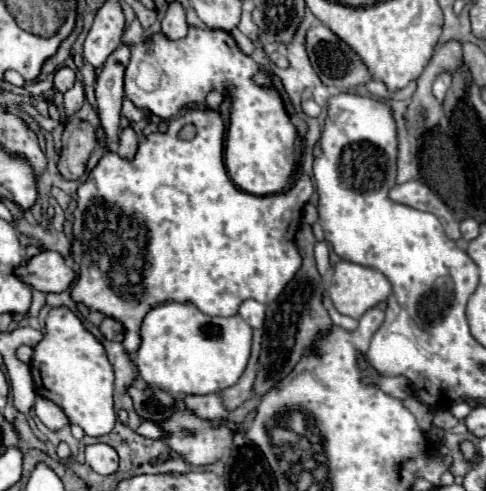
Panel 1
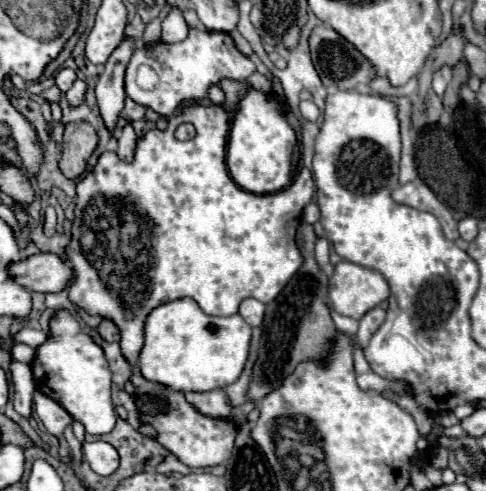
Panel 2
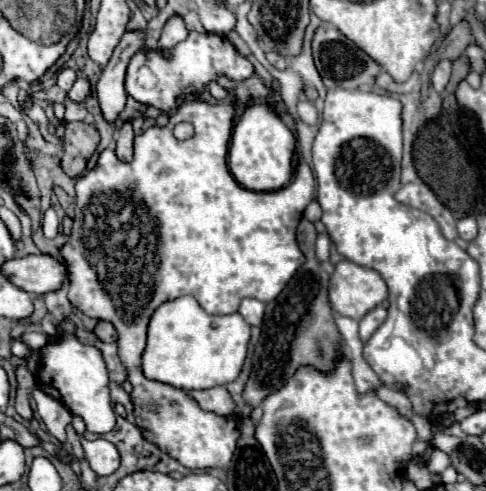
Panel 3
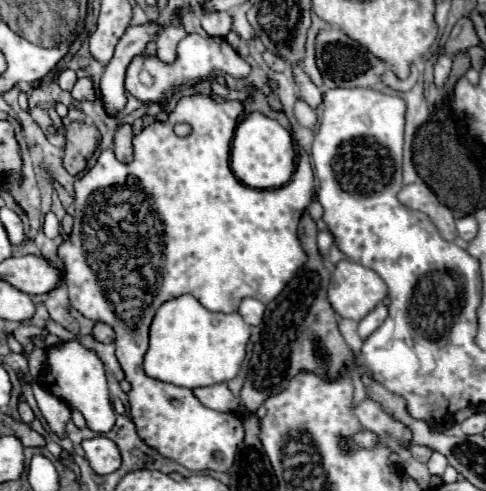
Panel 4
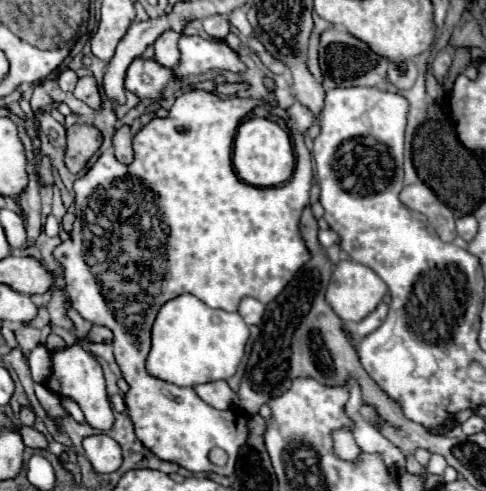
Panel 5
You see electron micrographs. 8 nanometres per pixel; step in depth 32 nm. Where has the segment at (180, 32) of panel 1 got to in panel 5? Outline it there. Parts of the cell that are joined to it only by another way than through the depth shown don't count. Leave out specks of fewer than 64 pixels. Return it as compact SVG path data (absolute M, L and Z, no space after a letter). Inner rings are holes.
M168 30L168 32L164 32L156 42L154 42L154 62L158 62L160 66L164 66L164 68L174 68L176 64L178 64L178 60L180 60L180 48L178 48L178 38L180 38L182 34L178 34L178 32L172 32L172 30Z

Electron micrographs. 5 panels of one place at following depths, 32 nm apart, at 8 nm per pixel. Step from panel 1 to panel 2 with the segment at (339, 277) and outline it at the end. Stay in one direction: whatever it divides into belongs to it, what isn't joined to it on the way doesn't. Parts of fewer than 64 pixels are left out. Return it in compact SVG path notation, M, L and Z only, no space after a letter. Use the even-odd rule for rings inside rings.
M338 262L330 278L332 308L354 320L360 320L368 310L376 308L390 294L388 282L380 272L358 266L354 262Z

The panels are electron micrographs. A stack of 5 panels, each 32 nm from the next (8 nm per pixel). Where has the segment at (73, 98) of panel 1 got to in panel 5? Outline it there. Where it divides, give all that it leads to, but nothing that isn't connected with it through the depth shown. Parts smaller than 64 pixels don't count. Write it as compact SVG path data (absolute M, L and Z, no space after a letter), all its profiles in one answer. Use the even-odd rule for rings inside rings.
M84 76L78 80L76 88L74 88L74 96L82 102L96 102L96 110L102 108L102 100L100 100L100 88L96 84L94 76Z

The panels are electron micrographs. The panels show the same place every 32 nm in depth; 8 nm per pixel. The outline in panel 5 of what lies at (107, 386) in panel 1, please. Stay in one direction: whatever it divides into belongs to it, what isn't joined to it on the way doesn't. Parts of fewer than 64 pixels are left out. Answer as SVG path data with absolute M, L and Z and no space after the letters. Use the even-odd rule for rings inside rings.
M78 344L64 348L64 350L56 350L52 352L52 374L46 382L46 386L50 390L54 390L58 396L68 396L72 400L76 400L86 416L86 422L98 430L108 430L112 426L112 406L106 394L106 384L104 384L104 376L102 376L102 368L100 364L94 360L92 354L88 354L86 350L82 350Z

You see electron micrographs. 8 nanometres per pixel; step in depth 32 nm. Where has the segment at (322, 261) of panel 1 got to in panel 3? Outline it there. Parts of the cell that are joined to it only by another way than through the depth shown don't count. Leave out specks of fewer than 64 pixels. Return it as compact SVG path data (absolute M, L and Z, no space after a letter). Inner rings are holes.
M324 232L324 234L318 234L318 242L316 242L316 256L320 258L320 262L326 262L328 260L328 250L330 250L330 236Z

